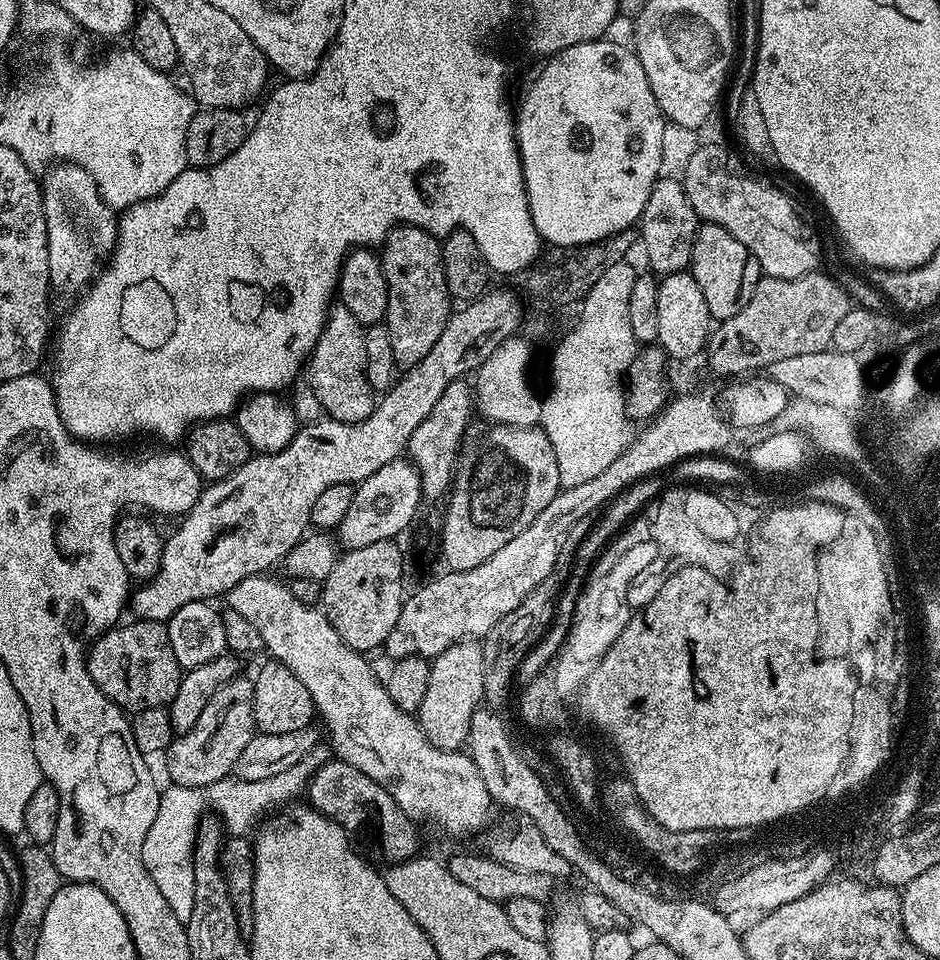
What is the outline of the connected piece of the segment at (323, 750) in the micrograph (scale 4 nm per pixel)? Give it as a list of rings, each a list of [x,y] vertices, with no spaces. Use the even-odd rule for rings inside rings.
[[[321,742],[319,744],[315,744],[315,746],[311,748],[311,750],[309,750],[306,754],[302,754],[302,758],[298,758],[298,762],[294,762],[294,764],[291,765],[289,769],[282,770],[281,773],[274,774],[273,777],[246,780],[238,779],[234,776],[227,776],[220,779],[218,782],[208,784],[206,787],[190,787],[182,786],[181,784],[172,784],[171,786],[168,786],[168,789],[165,787],[163,791],[161,791],[160,801],[158,802],[158,814],[154,814],[154,822],[151,823],[150,830],[146,834],[146,842],[144,843],[144,865],[150,874],[150,878],[154,878],[154,886],[158,886],[158,890],[162,890],[162,898],[166,898],[166,902],[170,902],[170,910],[174,910],[174,915],[178,917],[178,922],[182,922],[183,924],[187,925],[188,919],[190,918],[190,910],[194,910],[194,866],[192,865],[192,851],[196,845],[196,830],[200,827],[201,816],[209,813],[210,811],[214,811],[220,817],[220,819],[224,821],[225,831],[227,833],[230,833],[233,836],[245,836],[251,831],[249,829],[253,826],[254,822],[259,818],[262,812],[276,804],[281,803],[280,805],[283,805],[293,801],[297,797],[295,795],[298,793],[301,795],[307,789],[308,781],[311,780],[313,774],[315,774],[317,770],[325,764],[325,762],[333,759],[333,756],[334,753],[331,747],[329,747],[327,743]]]

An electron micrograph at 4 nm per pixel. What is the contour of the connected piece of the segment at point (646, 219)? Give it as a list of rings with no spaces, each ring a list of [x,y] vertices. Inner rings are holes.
[[[657,179],[656,185],[652,187],[650,198],[638,221],[639,243],[642,246],[644,244],[644,256],[653,268],[649,269],[660,278],[685,271],[691,265],[698,227],[696,211],[686,198],[683,183],[679,179],[664,179]]]

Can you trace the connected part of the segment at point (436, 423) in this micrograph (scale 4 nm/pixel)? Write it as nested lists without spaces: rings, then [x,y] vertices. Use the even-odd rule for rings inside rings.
[[[452,380],[450,386],[442,390],[438,402],[434,402],[434,410],[426,414],[426,422],[414,430],[406,452],[420,472],[420,491],[425,501],[436,500],[449,491],[460,455],[460,445],[464,443],[464,437],[470,428],[468,419],[472,412],[474,416],[474,392],[469,381]]]

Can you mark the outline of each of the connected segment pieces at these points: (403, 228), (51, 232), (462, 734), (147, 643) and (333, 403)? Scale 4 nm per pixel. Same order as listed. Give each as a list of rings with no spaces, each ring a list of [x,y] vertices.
[[[400,224],[389,230],[379,253],[388,287],[383,323],[390,334],[397,369],[410,369],[430,354],[434,342],[442,338],[442,330],[446,330],[448,317],[454,311],[454,301],[446,286],[440,246],[441,241],[426,230],[413,224]]]
[[[53,163],[43,173],[42,191],[52,271],[51,287],[87,289],[116,249],[117,213],[100,197],[93,176],[77,164]]]
[[[479,639],[459,640],[431,661],[430,683],[418,719],[426,738],[443,752],[463,749],[468,742],[471,719],[484,700],[484,646]]]
[[[136,618],[131,622],[133,624],[113,626],[91,641],[86,652],[86,667],[94,686],[98,686],[98,690],[102,690],[106,698],[123,708],[125,713],[135,714],[147,708],[163,708],[171,704],[174,694],[178,694],[182,669],[174,656],[174,649],[170,646],[170,638],[167,637],[163,623],[143,618]]]
[[[337,303],[328,309],[328,321],[308,357],[306,376],[307,372],[306,383],[314,390],[314,398],[318,398],[327,419],[353,424],[370,418],[376,409],[378,396],[372,391],[366,374],[366,328],[344,304]]]

